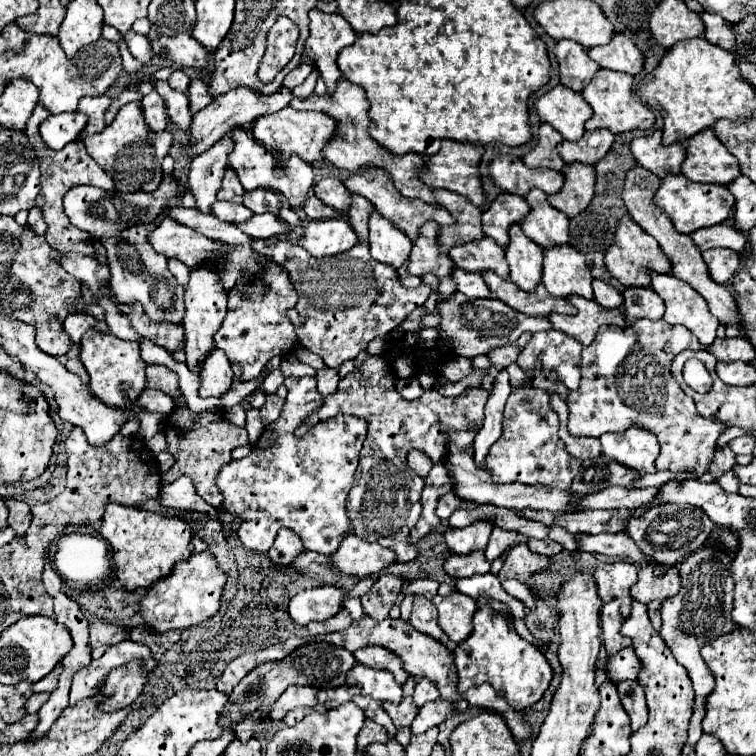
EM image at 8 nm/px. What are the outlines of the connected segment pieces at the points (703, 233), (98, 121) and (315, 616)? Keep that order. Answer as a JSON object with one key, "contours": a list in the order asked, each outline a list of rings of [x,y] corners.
{"contours":[[[[714,225],[714,227],[704,227],[704,229],[698,229],[694,235],[692,235],[694,243],[700,247],[700,251],[703,252],[709,248],[729,248],[736,253],[742,252],[742,249],[746,247],[746,233],[738,231],[736,227],[730,227],[730,225]]],[[[98,95],[98,97],[86,97],[86,99],[80,99],[80,105],[78,105],[78,111],[80,113],[86,113],[90,117],[86,129],[84,129],[84,137],[86,135],[94,135],[98,131],[102,131],[106,127],[104,123],[104,111],[108,109],[110,105],[110,97],[108,95]]],[[[332,585],[306,589],[290,599],[288,613],[298,625],[308,625],[310,621],[326,621],[340,611],[342,595],[344,593]]]]}

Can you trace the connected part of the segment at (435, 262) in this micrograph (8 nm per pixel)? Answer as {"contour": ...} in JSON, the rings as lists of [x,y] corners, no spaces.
{"contour":[[[428,221],[420,227],[420,237],[412,247],[412,257],[408,265],[410,275],[426,275],[432,273],[440,279],[440,295],[442,299],[450,299],[454,295],[456,283],[450,275],[454,271],[454,263],[450,263],[448,253],[438,251],[438,231],[440,225],[436,221]]]}

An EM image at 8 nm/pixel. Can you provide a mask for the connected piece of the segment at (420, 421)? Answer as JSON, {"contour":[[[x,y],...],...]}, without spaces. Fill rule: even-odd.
{"contour":[[[370,357],[366,365],[348,373],[340,381],[340,391],[328,395],[324,405],[310,417],[310,425],[328,419],[330,415],[350,413],[368,421],[368,437],[360,453],[354,487],[348,495],[348,517],[352,531],[370,543],[390,547],[398,555],[398,563],[412,561],[416,547],[408,543],[410,529],[420,517],[420,477],[406,465],[406,455],[412,449],[424,451],[434,463],[444,463],[446,455],[446,429],[472,429],[480,427],[484,419],[484,405],[488,399],[486,389],[470,389],[460,397],[444,397],[436,389],[424,391],[418,399],[406,401],[394,387],[392,365],[382,357]]]}

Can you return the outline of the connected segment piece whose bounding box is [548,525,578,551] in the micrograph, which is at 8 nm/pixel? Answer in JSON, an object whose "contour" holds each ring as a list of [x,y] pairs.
{"contour":[[[550,527],[550,535],[548,535],[552,541],[556,541],[556,543],[560,543],[564,549],[568,549],[568,551],[578,551],[578,539],[576,537],[572,537],[566,529],[562,529],[562,527]]]}

